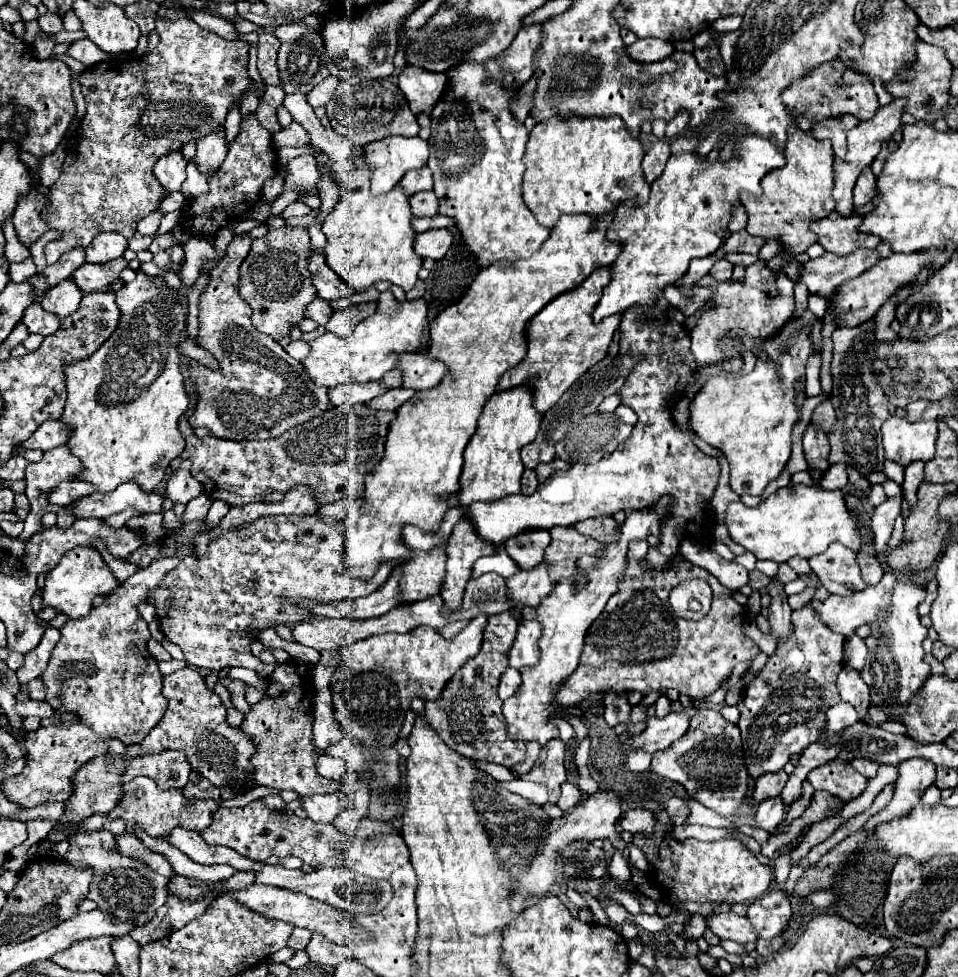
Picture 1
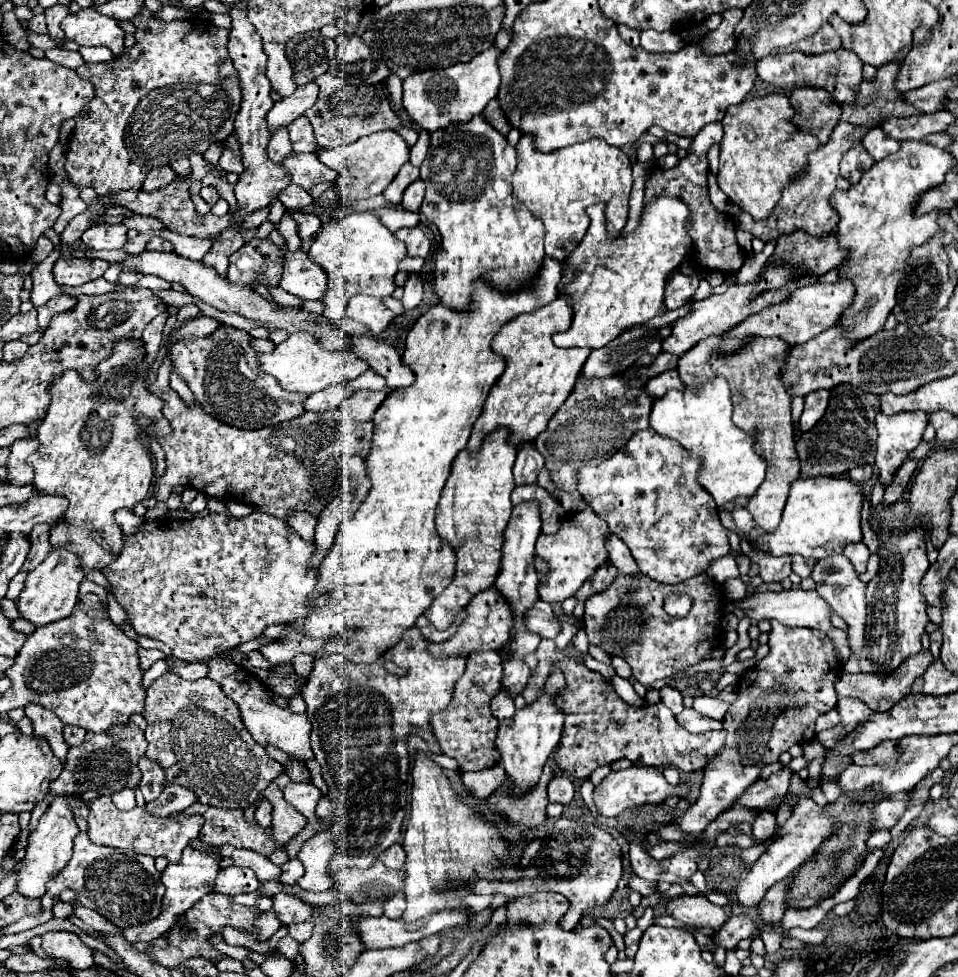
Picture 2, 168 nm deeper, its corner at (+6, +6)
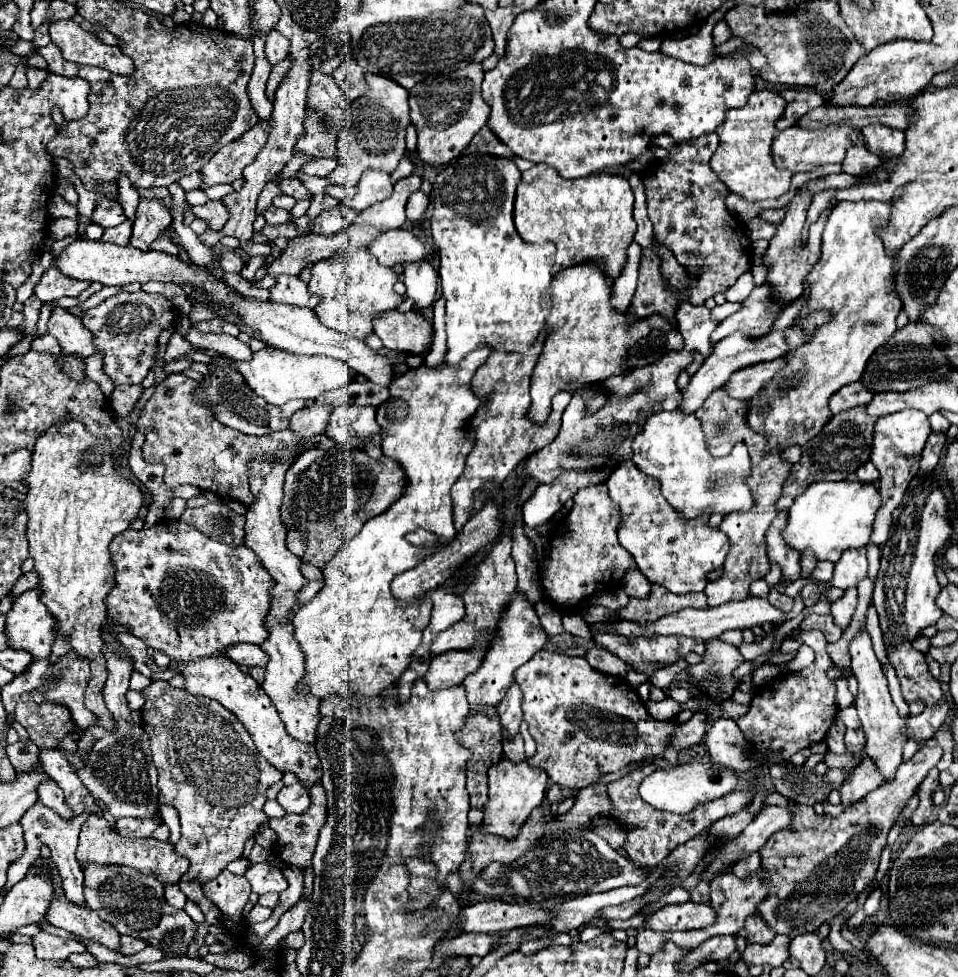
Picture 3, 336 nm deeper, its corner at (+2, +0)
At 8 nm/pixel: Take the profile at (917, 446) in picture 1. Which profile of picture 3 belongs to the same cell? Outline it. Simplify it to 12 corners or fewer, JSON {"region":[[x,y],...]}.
{"region":[[919,410],[875,422],[871,462],[883,508],[871,542],[883,546],[891,512],[919,472],[931,434]]}

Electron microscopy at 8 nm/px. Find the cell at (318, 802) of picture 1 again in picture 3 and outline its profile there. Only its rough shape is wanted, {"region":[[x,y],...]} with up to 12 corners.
{"region":[[299,784],[283,786],[277,802],[289,814],[309,808],[309,790]]}

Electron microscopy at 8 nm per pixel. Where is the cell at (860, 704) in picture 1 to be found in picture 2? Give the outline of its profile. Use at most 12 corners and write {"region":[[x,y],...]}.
{"region":[[851,698],[837,702],[841,724],[851,732],[873,712]]}

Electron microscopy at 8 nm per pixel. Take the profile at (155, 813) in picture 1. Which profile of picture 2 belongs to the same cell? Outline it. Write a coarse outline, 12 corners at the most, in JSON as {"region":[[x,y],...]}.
{"region":[[111,796],[89,804],[97,844],[179,862],[203,816],[117,810]]}

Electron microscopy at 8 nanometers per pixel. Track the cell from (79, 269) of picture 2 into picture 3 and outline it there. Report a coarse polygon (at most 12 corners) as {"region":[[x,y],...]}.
{"region":[[55,266],[33,288],[41,302],[79,296],[89,282],[67,278]]}

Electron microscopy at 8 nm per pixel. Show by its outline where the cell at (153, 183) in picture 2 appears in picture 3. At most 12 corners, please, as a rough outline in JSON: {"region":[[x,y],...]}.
{"region":[[139,202],[129,246],[149,244],[171,222],[159,202]]}

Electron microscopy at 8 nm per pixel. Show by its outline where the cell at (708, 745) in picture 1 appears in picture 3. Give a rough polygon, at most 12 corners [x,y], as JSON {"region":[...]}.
{"region":[[539,650],[517,670],[529,766],[569,790],[661,758],[675,724],[625,678]]}

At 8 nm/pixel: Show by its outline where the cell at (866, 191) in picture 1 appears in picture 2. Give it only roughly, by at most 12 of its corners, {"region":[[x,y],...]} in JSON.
{"region":[[855,146],[841,160],[841,176],[857,184],[873,158]]}

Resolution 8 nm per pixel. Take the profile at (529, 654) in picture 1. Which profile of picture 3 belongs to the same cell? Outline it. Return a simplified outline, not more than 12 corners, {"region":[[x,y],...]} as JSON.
{"region":[[513,684],[497,714],[509,738],[521,726],[521,688]]}

